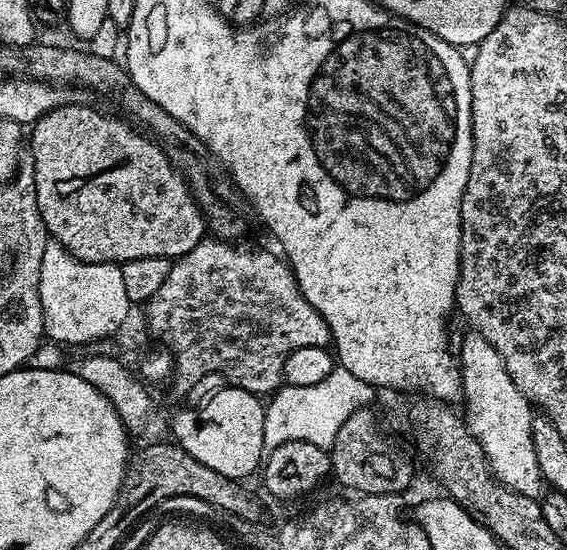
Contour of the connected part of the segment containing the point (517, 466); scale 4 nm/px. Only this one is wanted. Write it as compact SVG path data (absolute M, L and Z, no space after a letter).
M474 331L468 334L463 346L457 349L461 391L467 395L466 427L477 443L481 443L491 472L500 483L526 497L538 498L544 492L545 482L537 463L537 451L533 451L533 406L517 383L513 383L501 355L497 355L489 339Z

